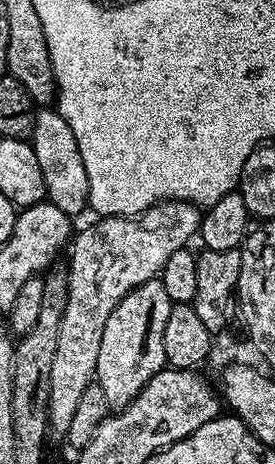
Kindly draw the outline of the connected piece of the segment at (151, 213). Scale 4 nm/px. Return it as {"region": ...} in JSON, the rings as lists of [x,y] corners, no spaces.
{"region":[[[164,200],[160,204],[154,204],[151,208],[145,208],[138,216],[104,216],[95,219],[95,224],[90,224],[82,233],[73,237],[72,243],[69,245],[70,264],[66,268],[66,277],[68,278],[68,302],[64,306],[64,318],[60,322],[60,338],[56,338],[56,359],[52,361],[52,374],[48,381],[48,418],[50,419],[50,432],[56,434],[65,434],[68,426],[72,423],[72,418],[76,415],[76,409],[80,398],[84,395],[84,390],[88,390],[90,384],[96,380],[96,358],[100,358],[100,338],[104,338],[104,326],[108,326],[108,318],[112,314],[112,310],[116,310],[118,303],[125,298],[132,290],[136,290],[136,286],[140,286],[144,282],[155,279],[161,273],[164,262],[168,262],[168,258],[172,258],[172,254],[176,254],[176,250],[187,247],[191,242],[190,239],[197,237],[200,232],[203,213],[199,211],[195,205],[190,204],[186,200]]]}

